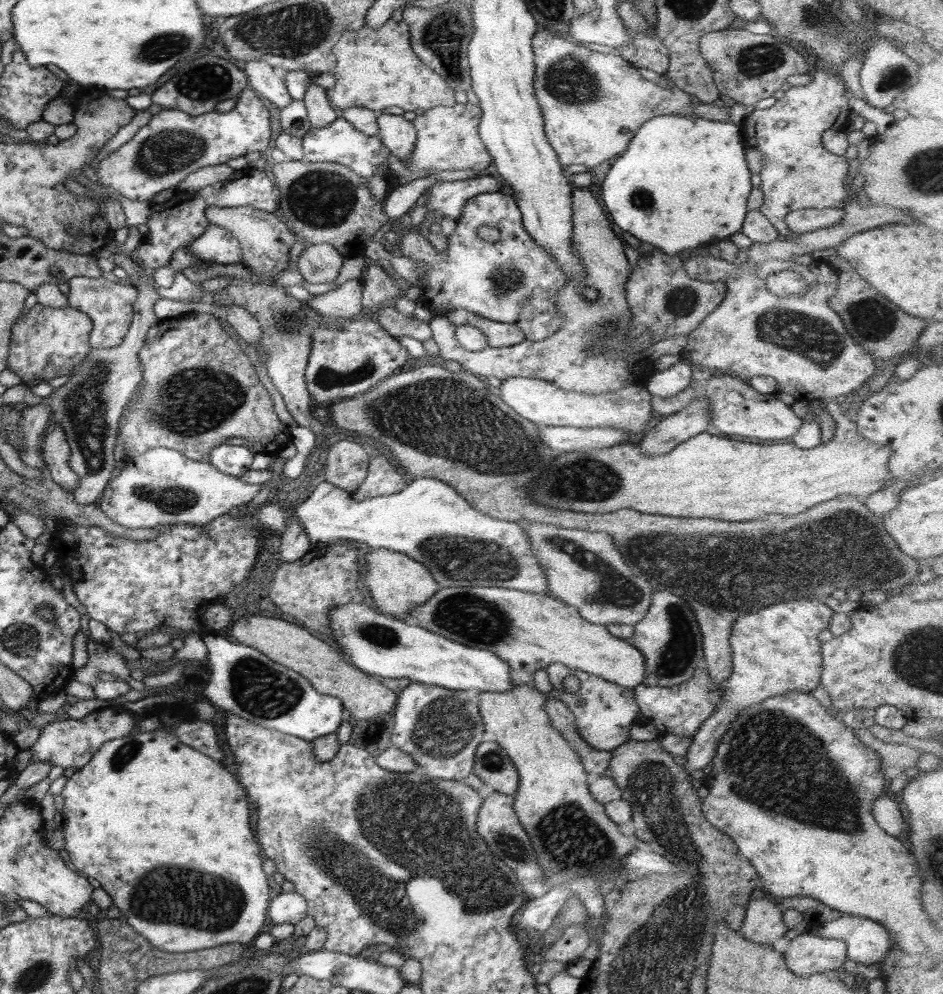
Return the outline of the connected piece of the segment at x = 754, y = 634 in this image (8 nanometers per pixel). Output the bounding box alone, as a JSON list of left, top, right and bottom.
[683,598,834,773]

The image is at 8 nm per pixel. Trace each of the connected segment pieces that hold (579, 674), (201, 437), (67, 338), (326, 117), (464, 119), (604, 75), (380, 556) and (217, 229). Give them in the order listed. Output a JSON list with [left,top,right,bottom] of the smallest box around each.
[[545,662,640,751],[117,312,289,464],[6,303,92,385],[304,81,337,128],[407,104,492,172],[531,31,691,166],[360,549,442,620],[188,221,240,268]]

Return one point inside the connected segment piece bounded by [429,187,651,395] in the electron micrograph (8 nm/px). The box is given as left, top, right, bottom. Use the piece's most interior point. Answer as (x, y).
(572, 358)

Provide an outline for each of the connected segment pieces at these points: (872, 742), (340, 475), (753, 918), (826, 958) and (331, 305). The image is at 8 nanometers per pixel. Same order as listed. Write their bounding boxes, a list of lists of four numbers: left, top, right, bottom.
[[850,729,922,783],[324,440,369,494],[740,895,789,945],[783,932,847,976],[305,278,372,320]]

